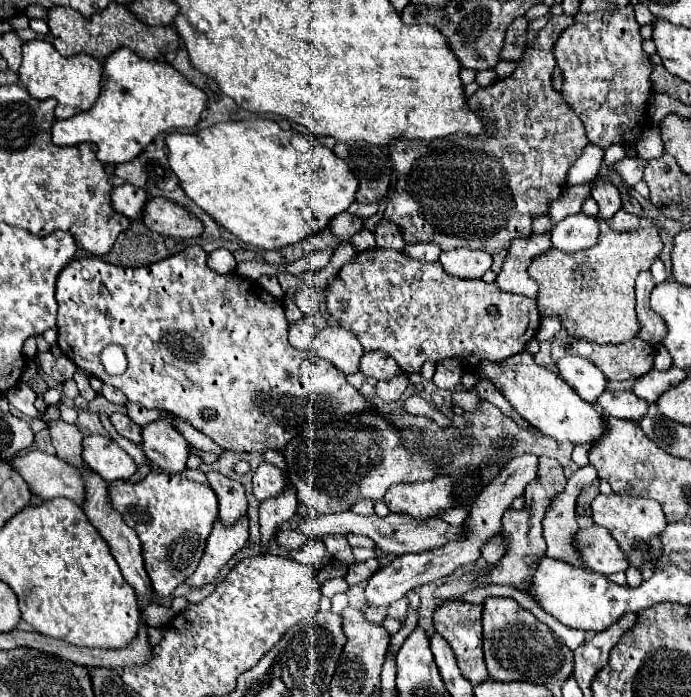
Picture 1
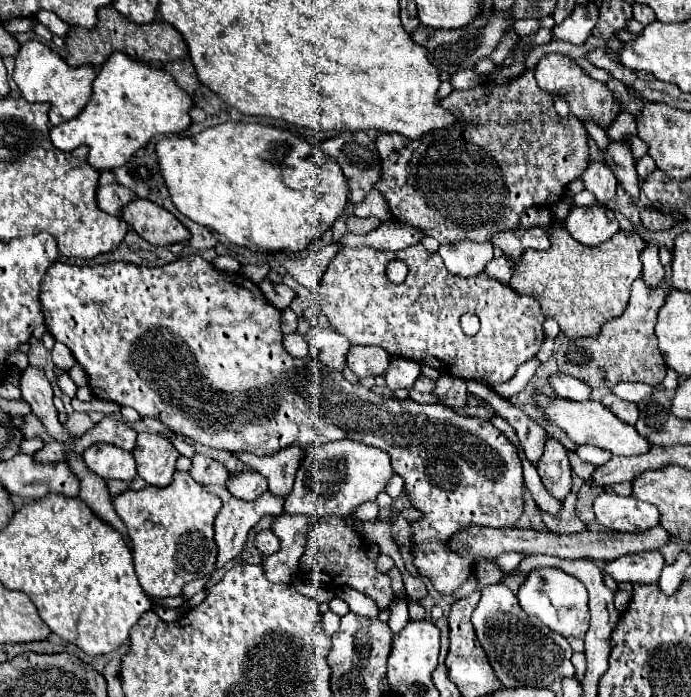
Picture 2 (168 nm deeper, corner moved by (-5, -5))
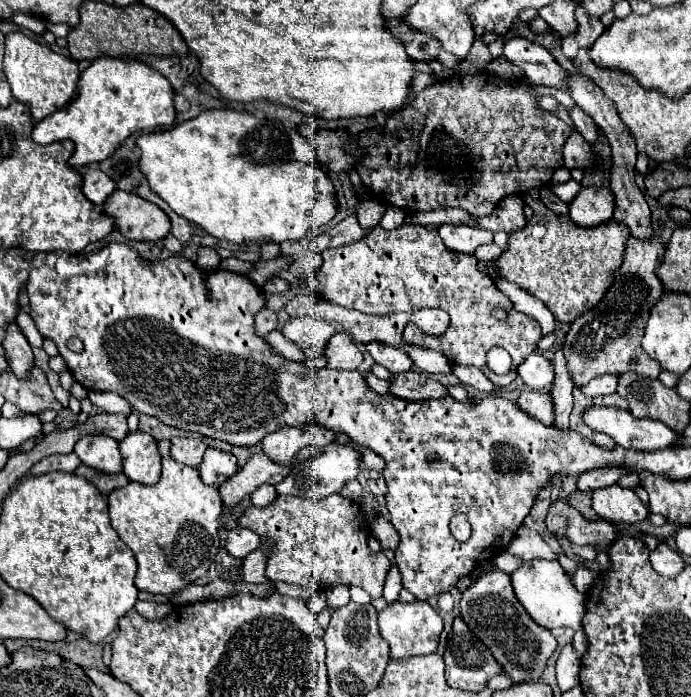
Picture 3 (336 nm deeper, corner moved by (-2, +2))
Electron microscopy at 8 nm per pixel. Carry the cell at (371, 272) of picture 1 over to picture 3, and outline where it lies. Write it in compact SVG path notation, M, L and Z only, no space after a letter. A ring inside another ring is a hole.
M401 224L399 228L393 228L393 230L385 230L381 226L377 226L379 232L371 238L365 236L365 240L359 240L355 244L347 244L347 246L339 246L339 248L329 248L323 252L323 266L321 270L317 272L315 276L315 282L313 282L313 290L315 294L327 302L333 302L333 304L339 304L339 306L345 306L349 310L357 310L357 312L363 312L363 314L373 314L373 316L383 316L383 314L393 314L393 312L417 312L417 310L423 310L423 308L441 308L449 314L451 322L449 322L449 328L441 334L441 336L431 336L431 334L425 334L423 330L419 330L417 326L405 326L405 340L409 344L415 344L415 346L423 346L423 348L429 348L429 350L437 350L437 352L443 352L443 356L451 362L451 364L465 364L465 366L477 366L495 386L499 388L505 388L509 386L515 376L517 376L517 366L531 354L535 352L535 346L537 342L541 340L541 328L537 324L537 320L533 320L531 316L523 314L523 312L517 312L513 310L513 302L495 286L495 282L479 270L477 266L477 258L471 254L457 254L457 252L451 252L441 240L439 240L439 234L437 230L427 230L423 226L415 226L415 224ZM493 308L505 308L509 312L509 320L507 322L499 322L491 316L491 310ZM493 346L499 346L503 350L507 350L513 358L513 370L499 376L495 372L491 372L487 368L487 362L485 362L485 354L489 348Z

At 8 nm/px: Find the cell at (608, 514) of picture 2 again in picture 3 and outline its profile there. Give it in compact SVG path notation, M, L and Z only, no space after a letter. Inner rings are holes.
M617 484L593 492L593 510L613 524L639 524L649 516L647 506L637 494L631 488L621 488Z

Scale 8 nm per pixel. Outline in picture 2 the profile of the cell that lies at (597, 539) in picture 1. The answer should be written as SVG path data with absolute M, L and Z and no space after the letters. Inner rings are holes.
M646 551L638 555L624 555L606 563L606 573L618 583L656 583L666 561L660 551Z

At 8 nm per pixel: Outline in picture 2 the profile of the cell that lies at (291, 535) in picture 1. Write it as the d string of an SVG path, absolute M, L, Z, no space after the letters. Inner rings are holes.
M266 529L254 537L254 547L260 551L260 555L266 557L266 555L272 555L274 551L278 551L280 543L278 543L278 537Z

